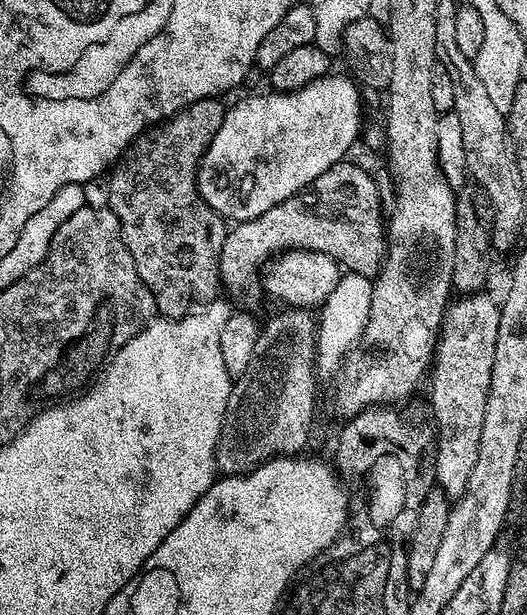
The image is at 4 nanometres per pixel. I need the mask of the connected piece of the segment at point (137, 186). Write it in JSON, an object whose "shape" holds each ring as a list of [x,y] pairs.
{"shape":[[[219,97],[203,98],[185,106],[171,118],[147,129],[111,167],[106,205],[118,216],[126,248],[138,268],[138,276],[150,288],[157,311],[165,318],[185,318],[193,310],[217,301],[221,293],[220,253],[226,233],[225,219],[200,198],[196,174],[208,145],[222,127],[226,111]]]}

